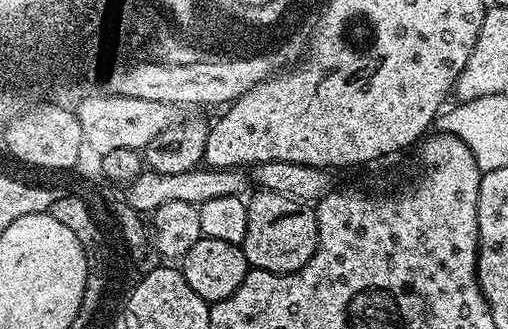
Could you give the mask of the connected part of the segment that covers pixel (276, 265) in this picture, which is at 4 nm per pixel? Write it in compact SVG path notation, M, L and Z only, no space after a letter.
M261 189L254 194L247 199L246 236L242 243L249 267L271 274L293 274L302 269L316 251L315 213L303 201L277 191Z

